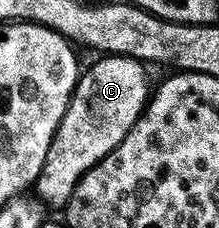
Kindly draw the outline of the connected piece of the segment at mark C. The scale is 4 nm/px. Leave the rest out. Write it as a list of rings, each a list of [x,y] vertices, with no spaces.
[[[108,55],[100,60],[100,63],[93,64],[88,71],[86,68],[80,74],[79,84],[73,93],[69,109],[65,113],[65,121],[61,121],[61,125],[57,129],[57,137],[53,137],[49,157],[45,157],[45,169],[37,184],[37,195],[48,208],[66,208],[79,182],[97,164],[105,161],[105,157],[109,157],[109,153],[113,153],[113,149],[117,149],[117,145],[121,145],[121,141],[125,141],[125,137],[129,137],[129,133],[142,119],[143,112],[147,110],[149,102],[148,68],[138,59],[127,59],[123,55]]]

